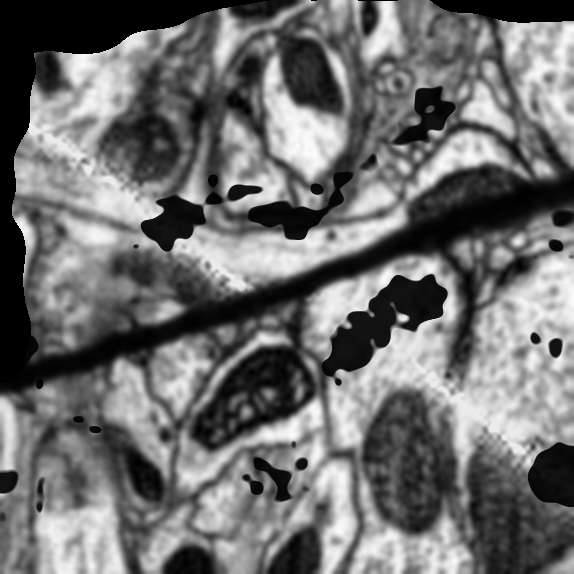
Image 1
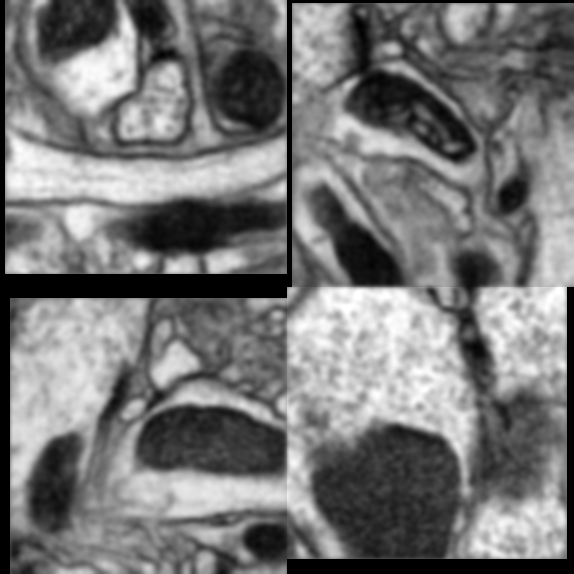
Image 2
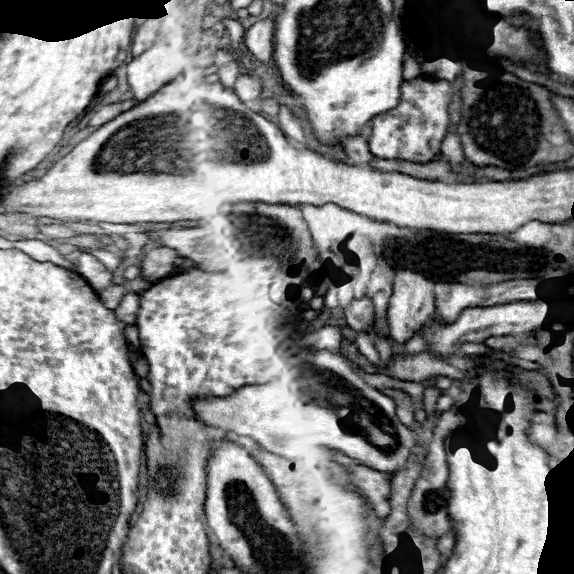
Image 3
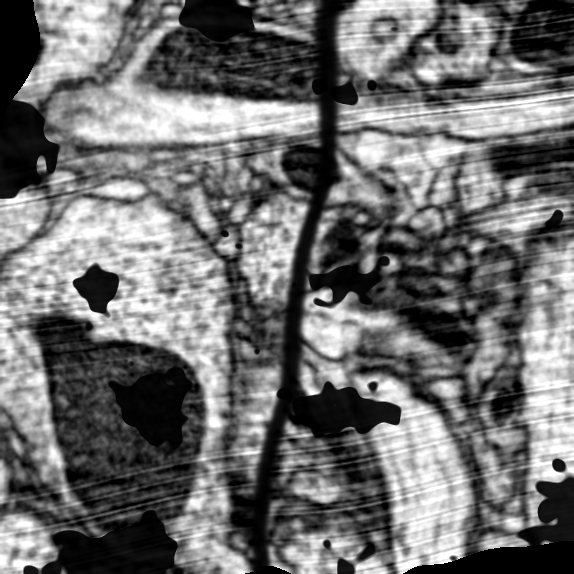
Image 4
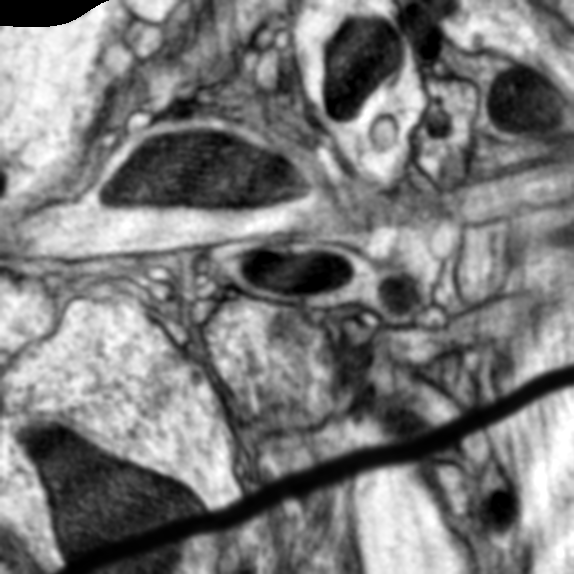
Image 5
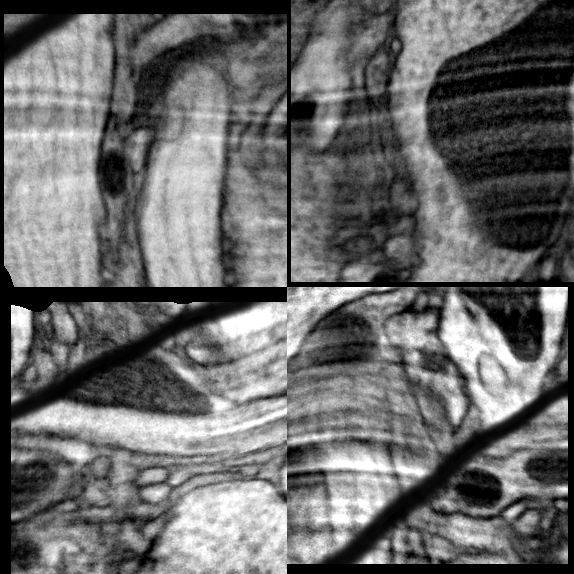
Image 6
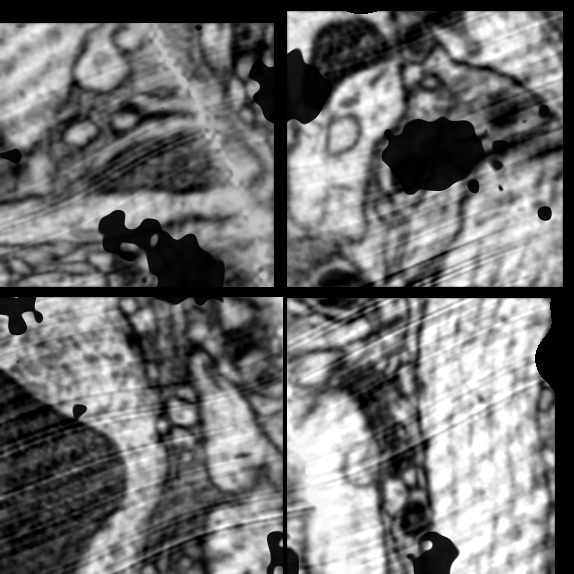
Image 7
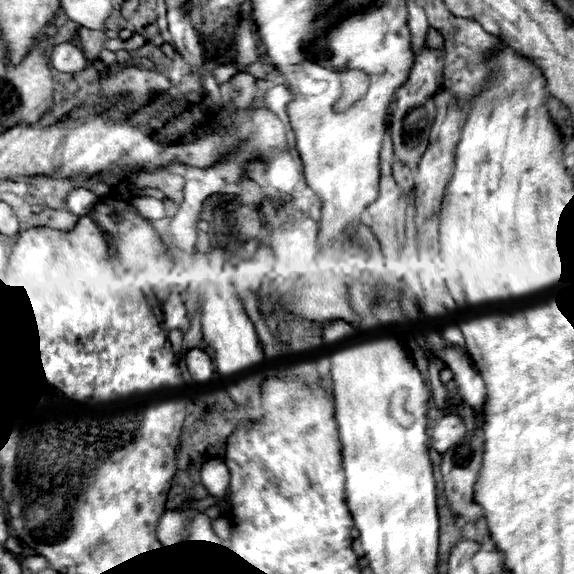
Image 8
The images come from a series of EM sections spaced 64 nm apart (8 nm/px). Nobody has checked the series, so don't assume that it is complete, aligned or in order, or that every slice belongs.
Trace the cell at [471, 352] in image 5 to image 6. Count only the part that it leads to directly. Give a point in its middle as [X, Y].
[415, 544]

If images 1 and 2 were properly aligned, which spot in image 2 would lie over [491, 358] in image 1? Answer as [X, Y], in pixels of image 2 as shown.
[436, 358]

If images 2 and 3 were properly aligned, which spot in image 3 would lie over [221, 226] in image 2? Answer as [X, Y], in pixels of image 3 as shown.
[457, 262]

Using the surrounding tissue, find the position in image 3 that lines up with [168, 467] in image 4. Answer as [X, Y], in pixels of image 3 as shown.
[85, 541]

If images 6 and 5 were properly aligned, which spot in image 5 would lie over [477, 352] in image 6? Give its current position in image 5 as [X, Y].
[393, 115]

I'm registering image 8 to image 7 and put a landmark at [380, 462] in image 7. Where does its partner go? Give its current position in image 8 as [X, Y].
[425, 404]

